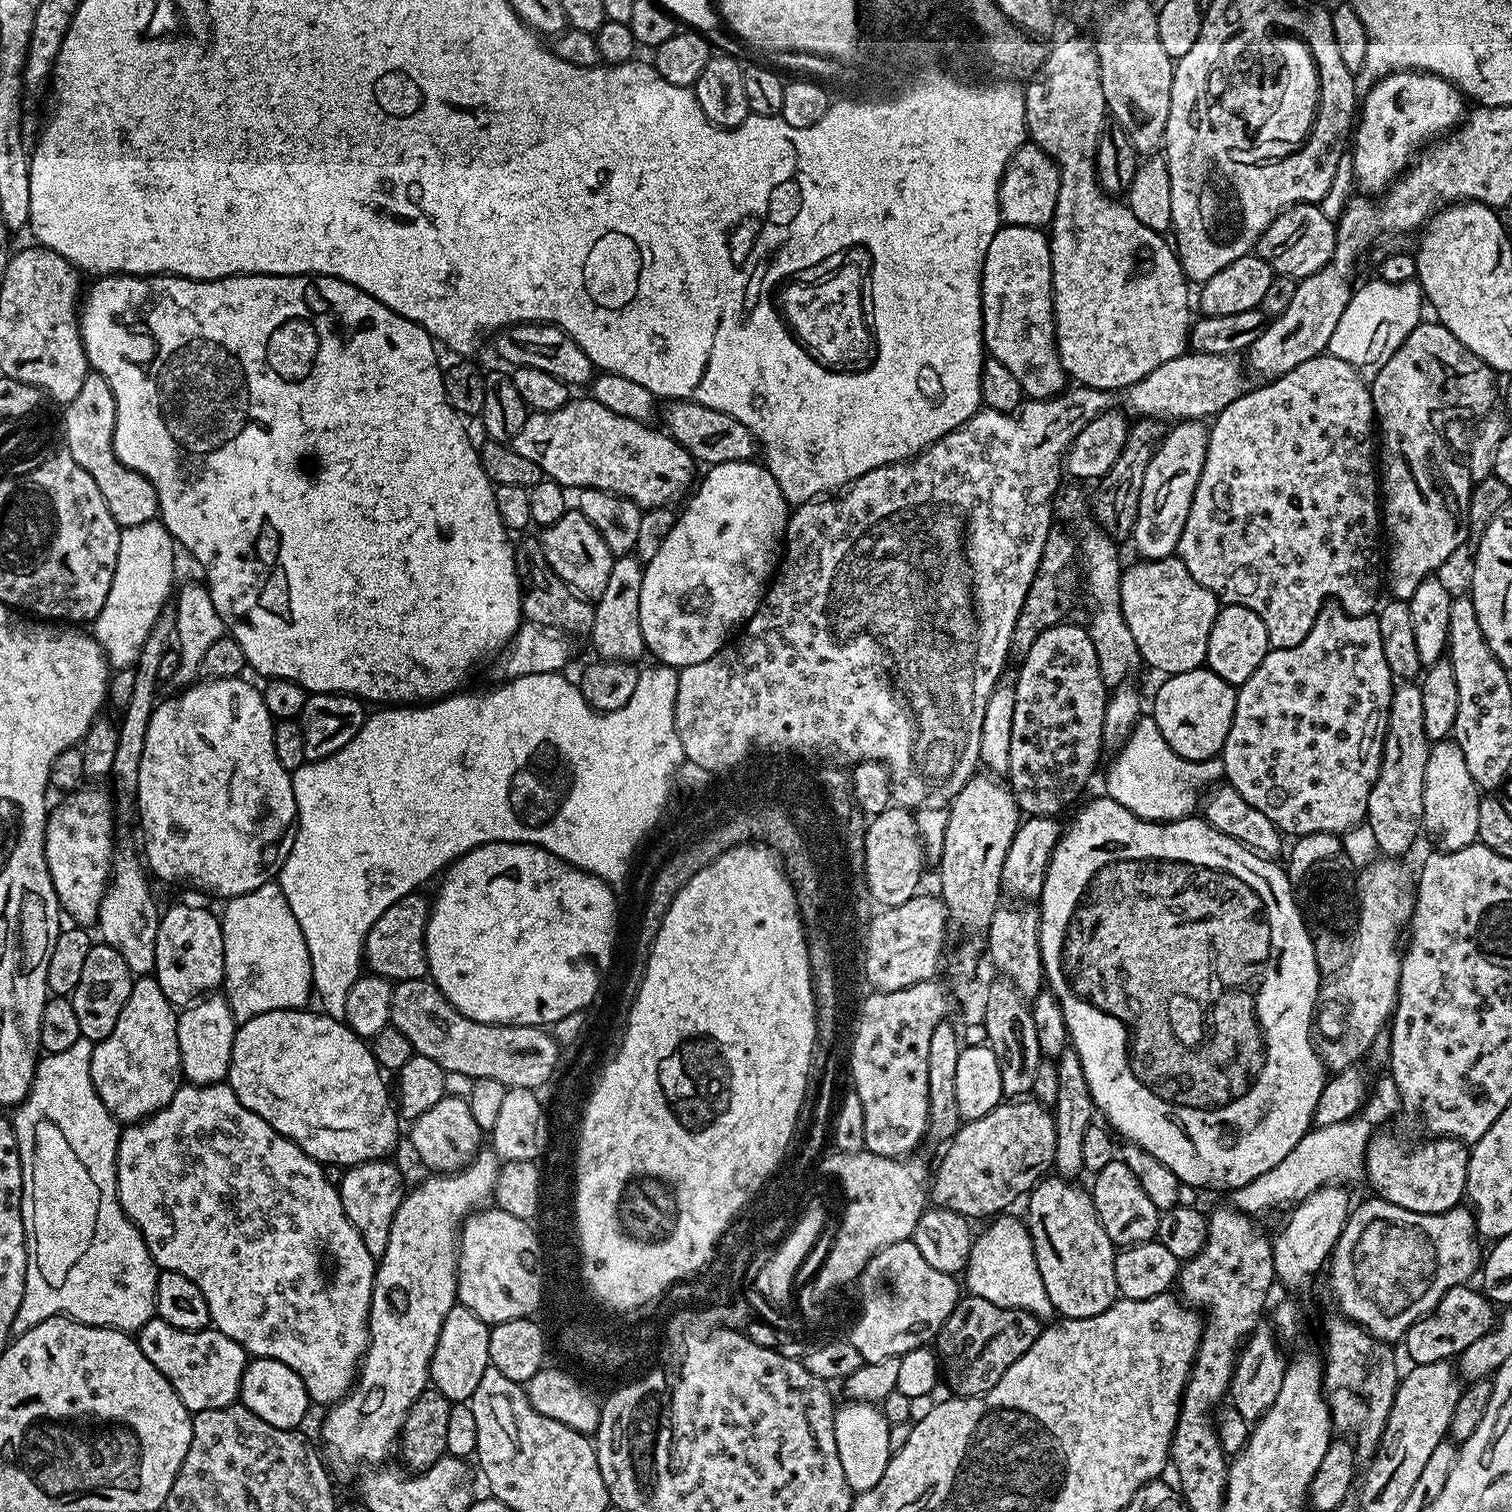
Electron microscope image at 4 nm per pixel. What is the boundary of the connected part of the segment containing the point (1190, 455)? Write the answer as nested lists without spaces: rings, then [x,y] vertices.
[[[1203,419],[1181,420],[1169,427],[1164,440],[1154,449],[1146,466],[1137,518],[1130,535],[1137,557],[1161,560],[1175,553],[1190,514],[1190,502],[1194,502],[1194,490],[1198,486],[1202,466],[1206,462],[1209,431],[1209,425]]]

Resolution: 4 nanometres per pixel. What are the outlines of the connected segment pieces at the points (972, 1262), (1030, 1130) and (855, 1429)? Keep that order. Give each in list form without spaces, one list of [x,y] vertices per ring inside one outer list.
[[[1000,1214],[991,1221],[989,1228],[979,1229],[978,1235],[972,1241],[970,1258],[966,1269],[968,1276],[967,1291],[978,1298],[986,1298],[986,1302],[994,1302],[999,1308],[1021,1308],[1032,1312],[1038,1318],[1053,1315],[1050,1298],[1046,1298],[1046,1286],[1042,1286],[1042,1274],[1038,1274],[1038,1262],[1034,1258],[1032,1235],[1028,1232],[1028,1225],[1023,1219],[1012,1214]]]
[[[1012,1098],[1012,1099],[1009,1099],[1007,1102],[1002,1102],[1002,1103],[1000,1103],[999,1106],[997,1106],[997,1108],[995,1108],[994,1110],[990,1110],[990,1114],[986,1114],[985,1116],[983,1116],[982,1118],[978,1118],[977,1120],[970,1120],[970,1121],[961,1123],[958,1131],[956,1131],[954,1133],[954,1135],[952,1135],[951,1140],[947,1141],[945,1148],[948,1148],[948,1149],[945,1150],[944,1157],[941,1158],[940,1165],[937,1166],[936,1172],[935,1172],[935,1168],[934,1168],[934,1175],[931,1177],[931,1180],[930,1180],[931,1203],[933,1205],[935,1205],[935,1207],[945,1208],[946,1210],[954,1210],[958,1214],[962,1214],[963,1216],[967,1216],[969,1218],[975,1218],[975,1216],[988,1216],[987,1218],[995,1217],[997,1214],[1003,1213],[1005,1210],[1011,1209],[1008,1207],[1010,1207],[1011,1204],[1014,1203],[1015,1200],[1018,1199],[1020,1195],[1021,1195],[1020,1196],[1020,1199],[1021,1199],[1021,1197],[1023,1197],[1025,1194],[1031,1192],[1032,1189],[1035,1188],[1036,1185],[1040,1183],[1040,1181],[1041,1181],[1042,1177],[1045,1175],[1045,1173],[1047,1173],[1049,1171],[1049,1169],[1051,1169],[1053,1167],[1052,1159],[1054,1158],[1054,1142],[1055,1141],[1056,1141],[1056,1131],[1054,1130],[1054,1118],[1052,1117],[1051,1111],[1049,1111],[1049,1109],[1047,1107],[1045,1107],[1045,1105],[1038,1103],[1036,1101],[1036,1099],[1034,1099],[1034,1098]]]
[[[847,1402],[835,1409],[834,1438],[838,1442],[838,1459],[842,1461],[842,1470],[846,1474],[846,1482],[852,1487],[853,1493],[859,1494],[878,1486],[882,1474],[886,1474],[886,1466],[890,1455],[890,1434],[888,1419],[883,1411],[872,1402]]]

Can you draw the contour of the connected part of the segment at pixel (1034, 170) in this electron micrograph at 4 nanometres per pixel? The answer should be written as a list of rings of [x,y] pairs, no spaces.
[[[1031,142],[1021,144],[1000,179],[1001,221],[1005,225],[1017,224],[1038,229],[1051,225],[1059,189],[1060,170],[1055,162],[1037,144]]]

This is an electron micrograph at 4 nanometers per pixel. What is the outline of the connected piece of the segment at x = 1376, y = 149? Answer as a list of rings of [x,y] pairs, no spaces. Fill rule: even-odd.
[[[1419,70],[1381,76],[1367,89],[1365,96],[1368,97],[1365,100],[1363,97],[1358,108],[1358,123],[1354,128],[1354,143],[1350,148],[1351,171],[1356,172],[1357,182],[1364,187],[1361,189],[1376,194],[1383,193],[1390,182],[1405,171],[1404,148],[1416,148],[1431,136],[1443,137],[1461,123],[1466,112],[1466,100],[1461,89],[1450,80]]]

